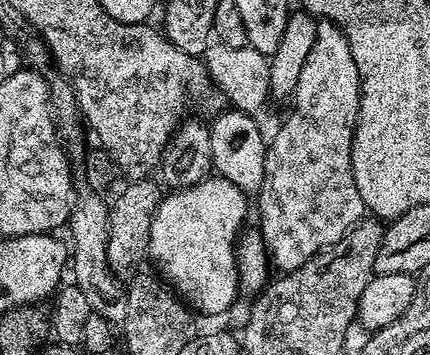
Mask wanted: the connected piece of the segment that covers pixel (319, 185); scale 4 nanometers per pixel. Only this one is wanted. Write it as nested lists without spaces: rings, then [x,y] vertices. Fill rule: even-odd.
[[[321,20],[316,26],[314,47],[311,49],[310,55],[306,55],[306,63],[302,63],[302,75],[298,75],[298,87],[291,98],[291,105],[292,110],[289,111],[288,118],[284,121],[284,126],[273,137],[271,134],[268,141],[266,175],[258,194],[258,200],[260,200],[260,224],[258,224],[258,230],[264,238],[271,264],[275,268],[277,265],[281,274],[286,274],[298,267],[302,267],[302,263],[306,263],[311,257],[316,256],[321,249],[326,249],[328,246],[338,243],[355,225],[360,224],[366,213],[362,203],[362,195],[358,195],[358,187],[354,187],[354,171],[352,170],[352,140],[354,139],[356,120],[360,110],[360,76],[358,75],[358,67],[354,63],[354,55],[350,55],[350,43],[346,39],[346,35],[332,21]]]

